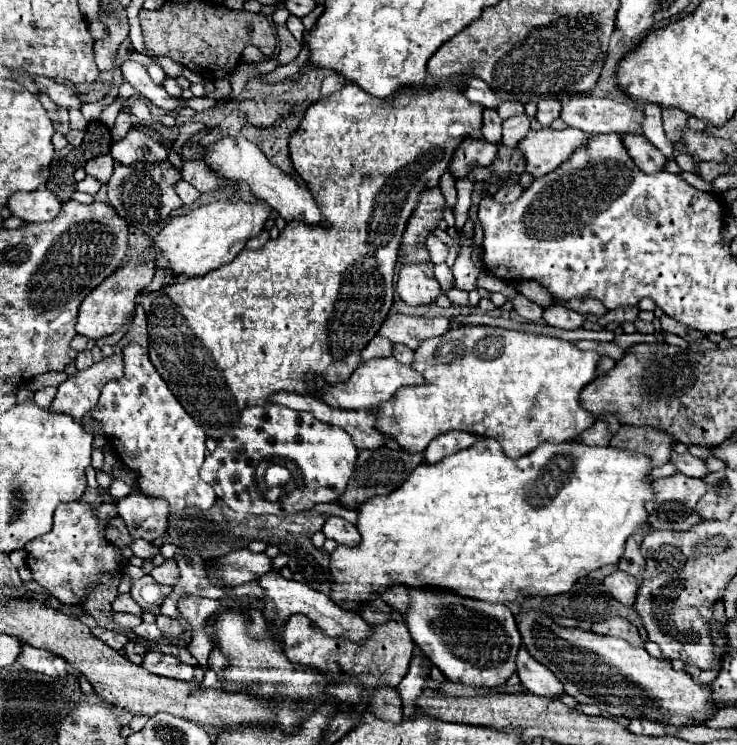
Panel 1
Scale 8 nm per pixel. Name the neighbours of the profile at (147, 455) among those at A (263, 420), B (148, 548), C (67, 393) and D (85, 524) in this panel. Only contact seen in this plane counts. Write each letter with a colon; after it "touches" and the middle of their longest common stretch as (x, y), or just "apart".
A: touches (204, 480)
B: apart
C: touches (110, 381)
D: apart

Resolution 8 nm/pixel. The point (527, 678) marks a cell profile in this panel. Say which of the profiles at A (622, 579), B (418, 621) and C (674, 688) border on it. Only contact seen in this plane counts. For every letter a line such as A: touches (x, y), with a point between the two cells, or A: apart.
A: apart
B: touches (515, 659)
C: touches (545, 665)

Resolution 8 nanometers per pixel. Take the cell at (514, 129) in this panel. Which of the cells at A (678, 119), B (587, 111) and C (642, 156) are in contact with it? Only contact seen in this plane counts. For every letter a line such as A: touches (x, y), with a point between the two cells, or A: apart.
A: apart
B: apart
C: apart

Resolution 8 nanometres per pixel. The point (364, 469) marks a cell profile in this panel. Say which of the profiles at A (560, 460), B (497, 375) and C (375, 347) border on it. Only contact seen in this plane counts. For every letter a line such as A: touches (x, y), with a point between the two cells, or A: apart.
A: touches (393, 490)
B: touches (411, 452)
C: apart

